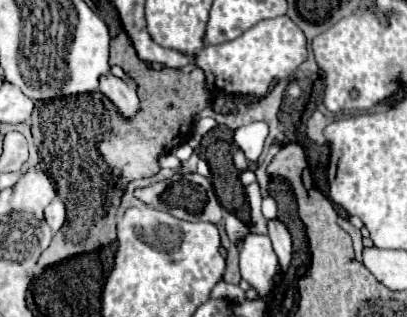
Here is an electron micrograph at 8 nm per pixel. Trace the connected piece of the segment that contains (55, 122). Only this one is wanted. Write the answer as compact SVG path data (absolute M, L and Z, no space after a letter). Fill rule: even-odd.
M135 49L133 63L129 61L129 75L139 83L137 91L141 99L141 111L133 123L125 123L113 105L105 105L103 95L63 97L35 105L31 117L33 141L67 207L65 227L43 251L37 263L39 269L115 241L115 215L127 183L159 173L161 167L157 157L171 153L177 143L181 145L189 141L193 117L203 111L211 99L201 69L191 73L179 69L153 69L135 55ZM141 135L145 135L145 139L141 139ZM103 161L109 169L103 169ZM87 175L91 185L87 185Z

